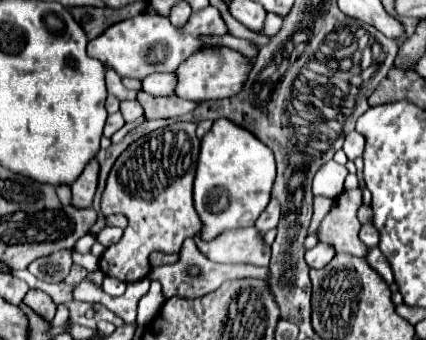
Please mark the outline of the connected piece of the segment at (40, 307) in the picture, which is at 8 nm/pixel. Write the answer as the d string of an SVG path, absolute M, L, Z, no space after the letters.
M30 289L30 291L26 293L26 297L24 297L24 303L26 303L30 309L34 309L34 313L38 313L42 319L46 319L46 321L52 321L52 319L54 319L56 305L54 305L54 301L52 301L46 293L36 291L36 289Z

